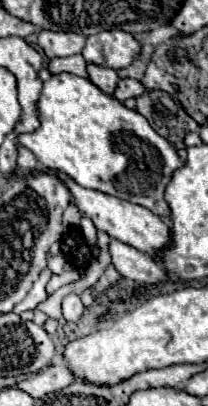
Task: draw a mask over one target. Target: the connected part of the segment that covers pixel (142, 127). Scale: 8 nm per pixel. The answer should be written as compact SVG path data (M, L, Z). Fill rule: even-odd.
M68 72L54 74L44 82L36 102L40 126L30 134L18 134L20 146L26 146L44 168L62 170L80 186L102 190L104 194L140 204L150 212L170 218L164 200L164 188L182 160L136 110L128 110L122 102L106 96L88 78Z

